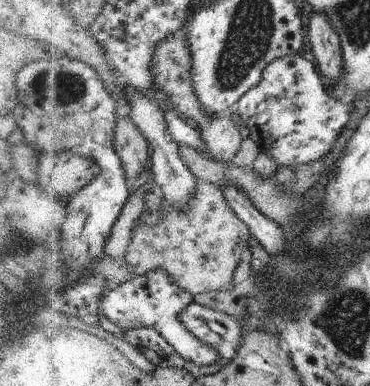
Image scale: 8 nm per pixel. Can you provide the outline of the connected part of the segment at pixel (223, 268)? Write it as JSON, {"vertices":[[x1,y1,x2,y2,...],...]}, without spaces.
{"vertices":[[206,183,197,186,197,192,193,200,189,202,187,210,181,206,165,205,166,211,157,226,146,225,143,229,137,229,134,234,133,244,130,246,128,255,129,264,135,268,137,277,145,276,153,270,165,270,169,272,175,282,181,288,191,291,193,294,203,294,203,292,217,292,217,290,233,290,235,284,235,270,243,260,245,252,251,246,252,230,250,226,235,212,231,206,222,185]]}

